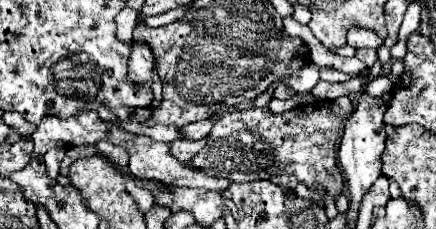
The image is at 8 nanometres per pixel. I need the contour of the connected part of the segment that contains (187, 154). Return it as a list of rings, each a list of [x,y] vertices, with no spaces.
[[[206,138],[194,140],[194,142],[192,140],[176,140],[176,142],[172,142],[172,156],[188,162],[204,148],[204,144],[206,144]]]

